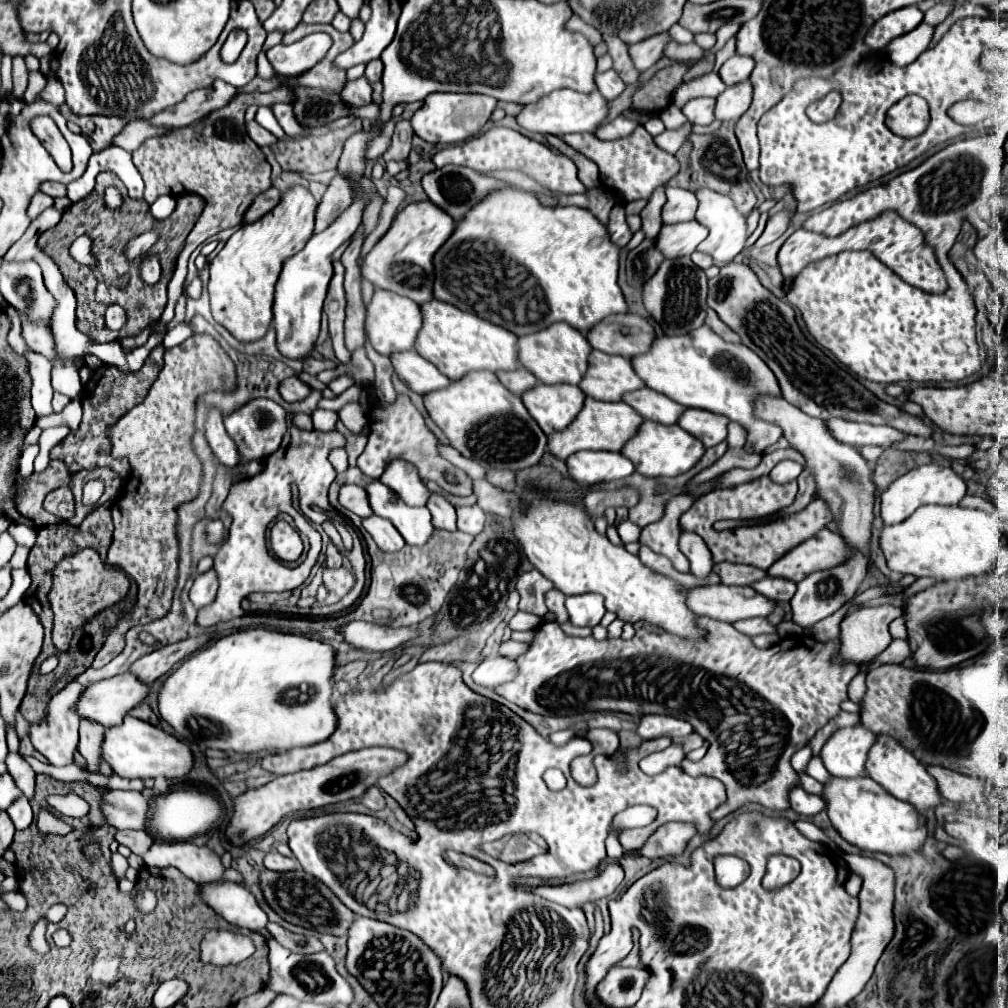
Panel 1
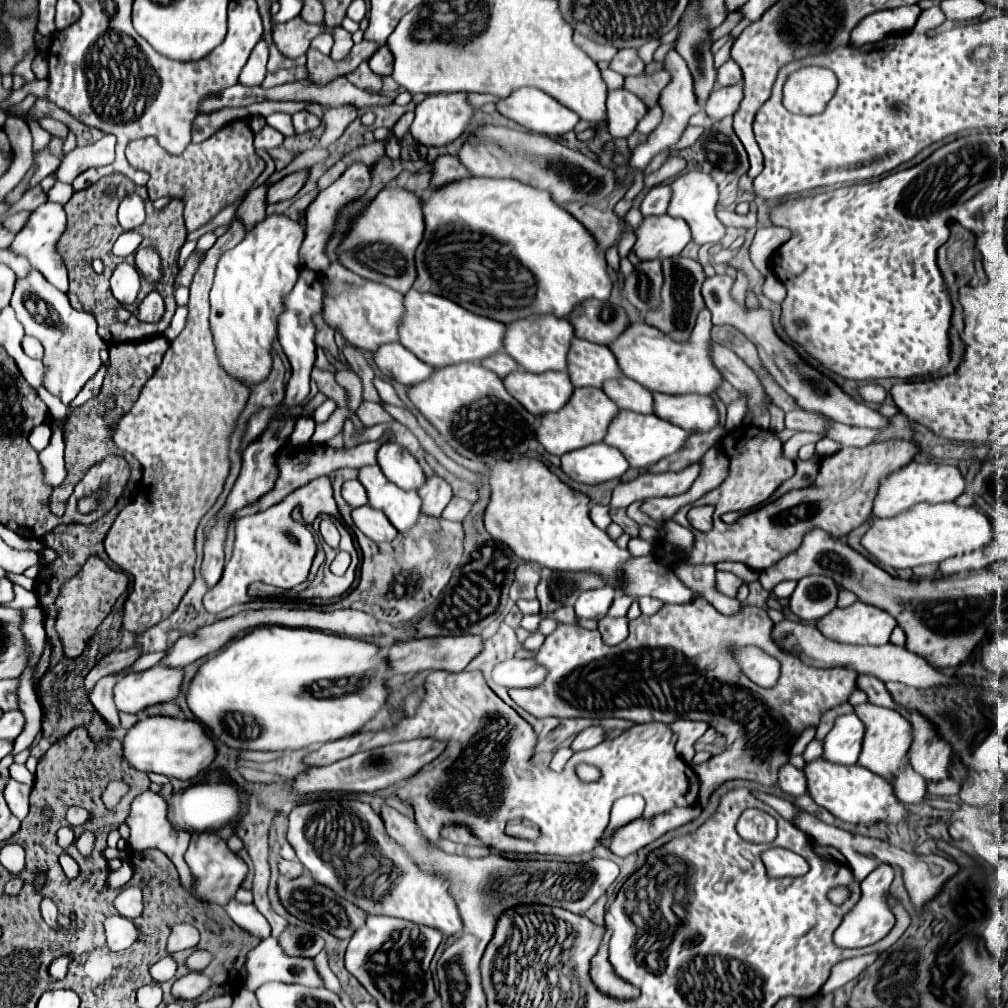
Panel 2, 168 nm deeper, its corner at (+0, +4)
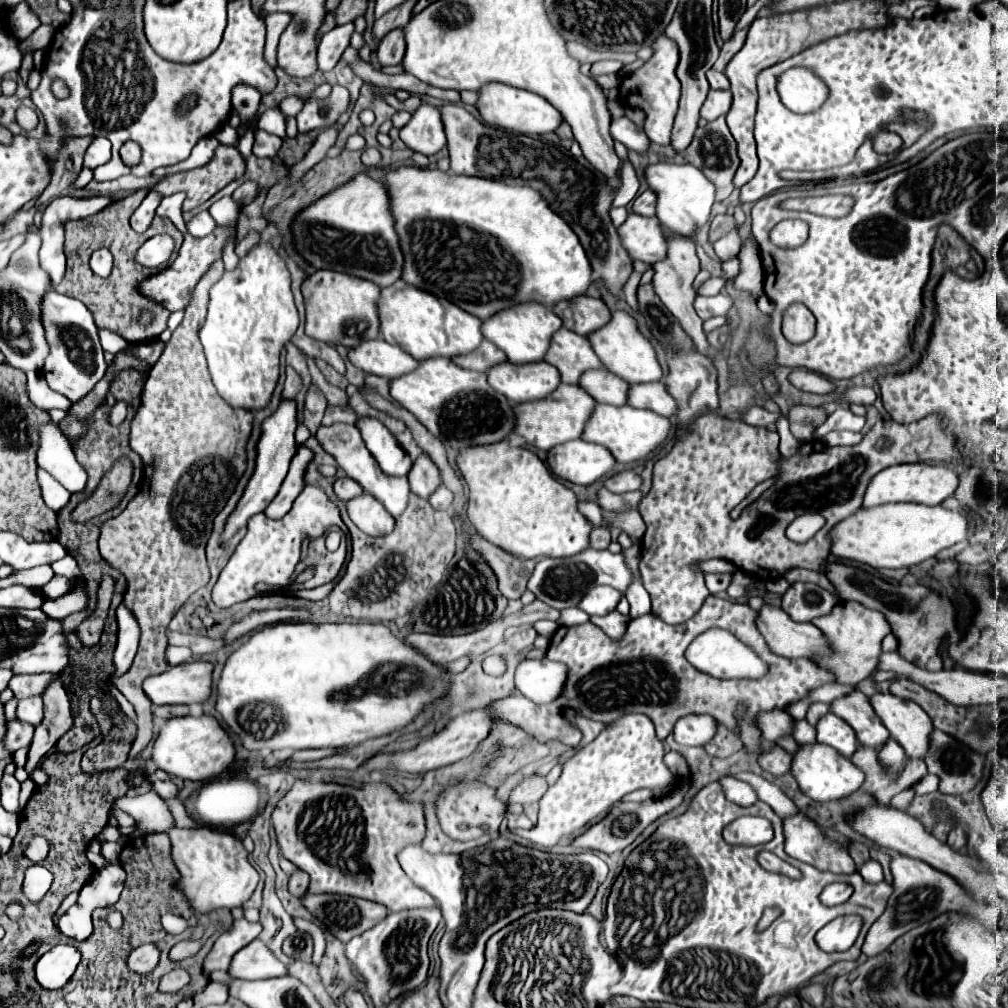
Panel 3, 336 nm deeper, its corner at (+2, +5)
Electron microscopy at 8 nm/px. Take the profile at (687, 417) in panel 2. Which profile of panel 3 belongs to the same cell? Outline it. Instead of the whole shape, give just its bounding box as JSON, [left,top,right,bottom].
[628,382,678,418]

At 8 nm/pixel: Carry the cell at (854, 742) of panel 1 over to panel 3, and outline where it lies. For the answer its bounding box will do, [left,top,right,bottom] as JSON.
[816,714,858,758]

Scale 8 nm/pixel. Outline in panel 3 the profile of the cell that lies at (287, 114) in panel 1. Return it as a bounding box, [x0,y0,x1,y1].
[296,86,350,132]

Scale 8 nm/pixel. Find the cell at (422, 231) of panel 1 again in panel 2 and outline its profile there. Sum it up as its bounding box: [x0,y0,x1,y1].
[338,189,424,295]

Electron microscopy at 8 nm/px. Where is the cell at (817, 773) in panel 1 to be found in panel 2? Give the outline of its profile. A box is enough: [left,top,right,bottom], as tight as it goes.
[802,739,822,763]

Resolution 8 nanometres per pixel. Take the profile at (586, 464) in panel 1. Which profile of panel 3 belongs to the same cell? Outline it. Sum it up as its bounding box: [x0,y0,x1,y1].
[548,440,616,484]

